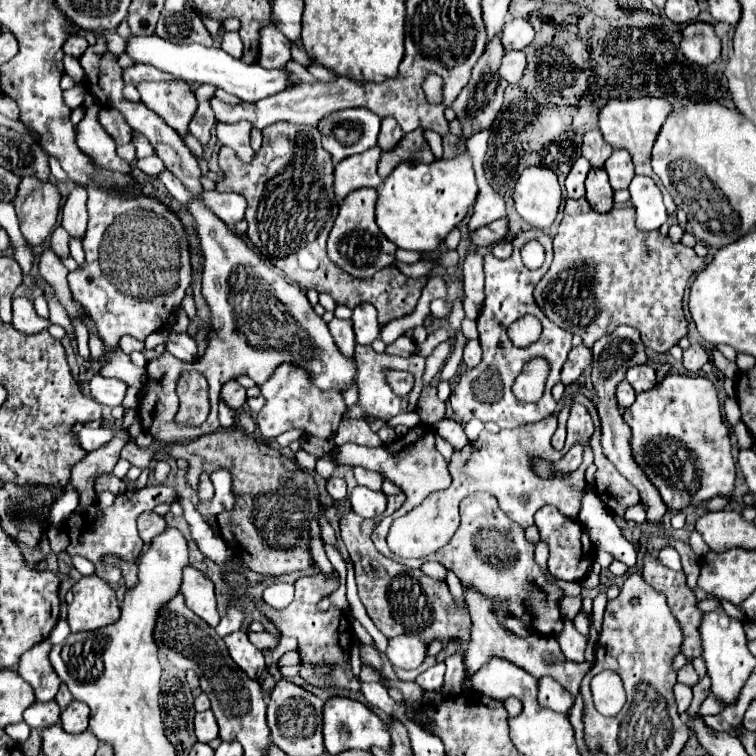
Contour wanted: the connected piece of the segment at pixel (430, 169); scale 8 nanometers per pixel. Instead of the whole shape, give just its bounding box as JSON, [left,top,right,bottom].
[376,152,478,252]

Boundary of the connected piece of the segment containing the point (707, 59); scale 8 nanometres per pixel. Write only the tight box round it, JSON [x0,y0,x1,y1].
[680,22,720,66]

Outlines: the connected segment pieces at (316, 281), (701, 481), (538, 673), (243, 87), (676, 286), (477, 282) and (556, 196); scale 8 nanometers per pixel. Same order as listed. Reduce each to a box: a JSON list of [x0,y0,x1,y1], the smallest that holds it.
[[216,124,426,326],[624,376,736,512],[462,588,590,696],[126,34,290,102],[534,198,704,352],[464,252,484,318],[514,166,562,230]]

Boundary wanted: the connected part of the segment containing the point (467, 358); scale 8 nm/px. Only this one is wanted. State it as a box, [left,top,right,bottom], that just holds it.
[464,340,482,368]

